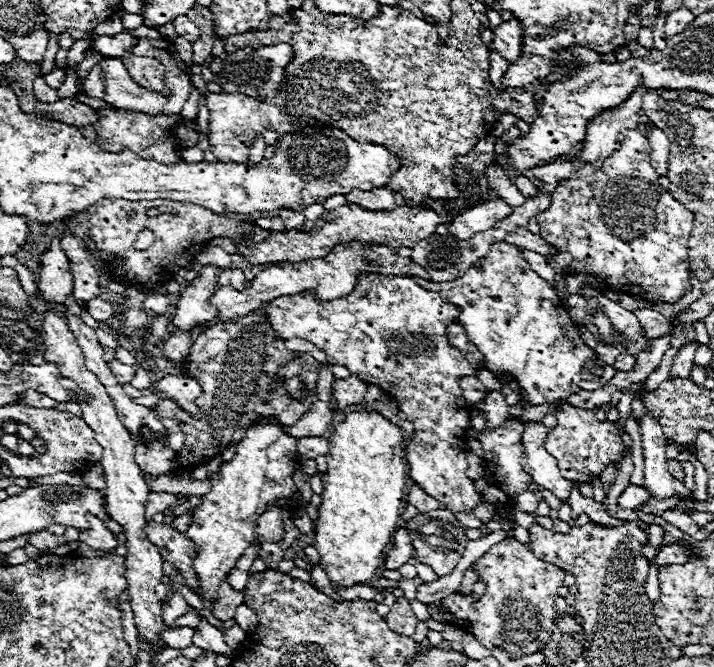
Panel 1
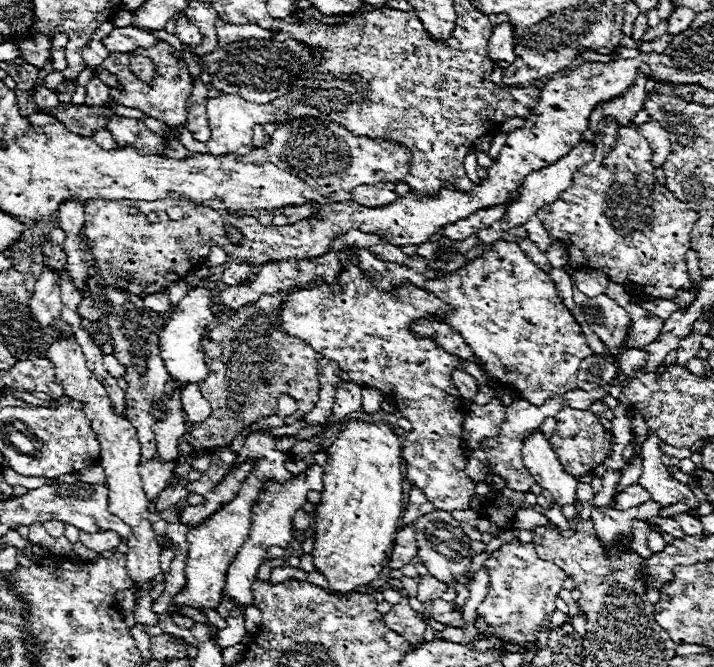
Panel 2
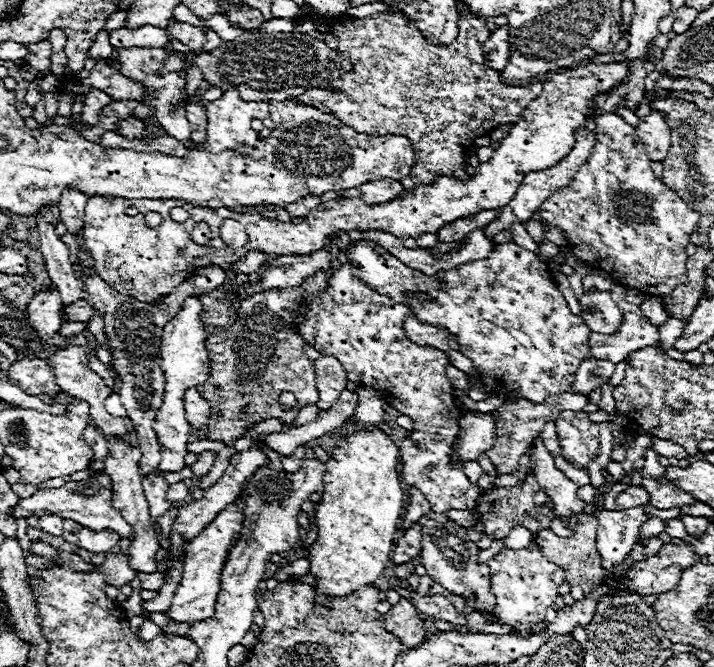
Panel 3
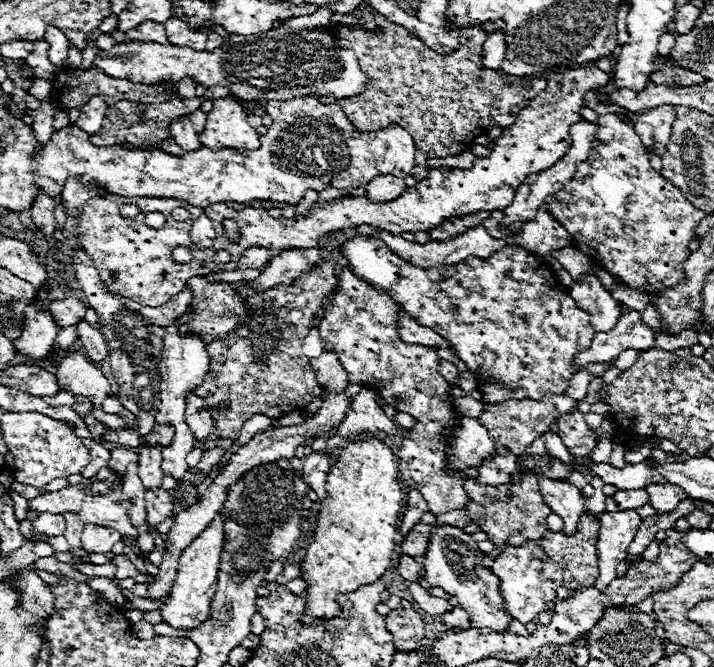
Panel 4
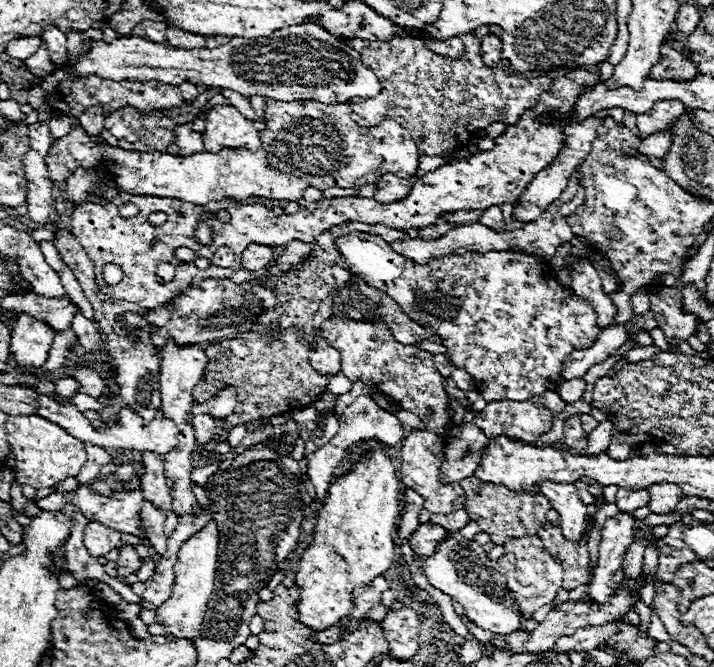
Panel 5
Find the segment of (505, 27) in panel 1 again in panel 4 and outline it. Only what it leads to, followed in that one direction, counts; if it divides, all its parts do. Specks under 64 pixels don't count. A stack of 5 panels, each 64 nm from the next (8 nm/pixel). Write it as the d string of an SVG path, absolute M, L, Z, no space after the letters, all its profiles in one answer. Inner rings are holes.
M496 30L486 38L482 46L482 64L490 70L500 70L504 56L506 56L504 30Z

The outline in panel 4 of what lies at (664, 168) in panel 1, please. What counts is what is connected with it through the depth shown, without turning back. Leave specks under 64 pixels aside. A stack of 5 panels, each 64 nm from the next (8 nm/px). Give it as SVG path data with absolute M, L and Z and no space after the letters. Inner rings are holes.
M668 104L646 110L636 118L634 122L636 134L640 136L642 144L650 150L650 154L660 158L664 156L664 152L668 150L666 146L670 142L672 122L674 122L674 108Z

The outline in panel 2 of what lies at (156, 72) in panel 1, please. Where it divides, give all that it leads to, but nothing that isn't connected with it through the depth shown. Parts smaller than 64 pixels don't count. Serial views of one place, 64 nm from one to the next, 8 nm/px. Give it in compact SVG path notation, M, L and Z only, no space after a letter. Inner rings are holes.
M130 56L130 70L146 84L152 84L152 78L156 74L156 64L146 56Z

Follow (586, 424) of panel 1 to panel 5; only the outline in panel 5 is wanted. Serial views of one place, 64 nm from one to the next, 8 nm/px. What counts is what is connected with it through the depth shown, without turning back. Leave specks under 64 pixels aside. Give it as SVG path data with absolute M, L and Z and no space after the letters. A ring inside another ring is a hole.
M574 414L564 422L564 444L572 452L584 452L588 448L588 434L582 428L580 414Z

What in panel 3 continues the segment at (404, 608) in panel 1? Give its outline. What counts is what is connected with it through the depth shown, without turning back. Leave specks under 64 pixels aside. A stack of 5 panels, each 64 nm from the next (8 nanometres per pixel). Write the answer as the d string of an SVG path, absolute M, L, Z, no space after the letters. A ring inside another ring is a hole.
M402 598L396 606L392 606L392 610L388 614L384 614L384 628L392 634L396 634L404 646L408 648L416 648L420 646L426 638L426 626L414 626L414 622L424 622L420 618L420 612L414 608L414 604L406 598Z

